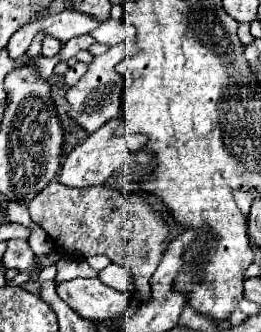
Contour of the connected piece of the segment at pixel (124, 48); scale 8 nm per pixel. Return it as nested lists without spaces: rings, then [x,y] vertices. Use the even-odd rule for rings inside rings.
[[[125,41],[119,43],[115,47],[111,47],[107,53],[97,55],[91,63],[87,73],[73,85],[69,87],[69,91],[65,93],[65,99],[69,101],[69,117],[73,121],[77,121],[77,125],[85,131],[85,133],[93,133],[97,131],[101,125],[105,125],[107,121],[111,121],[113,117],[119,115],[121,109],[121,93],[123,93],[123,83],[125,79],[115,71],[115,65],[119,61],[125,59],[125,55],[135,53],[135,45],[133,41]]]

